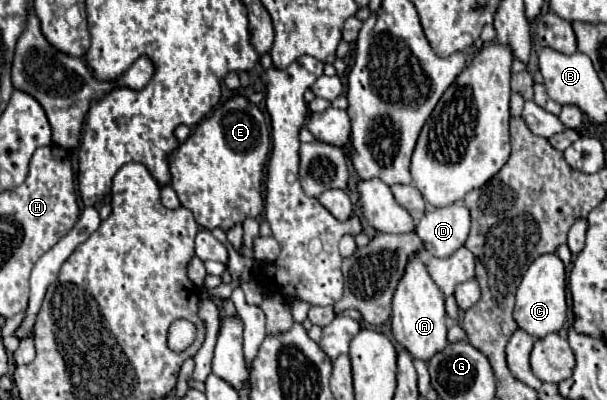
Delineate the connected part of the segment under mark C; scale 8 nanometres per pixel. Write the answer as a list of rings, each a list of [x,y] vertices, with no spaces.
[[[557,254],[539,256],[525,272],[517,294],[513,318],[521,330],[533,338],[545,338],[551,332],[559,332],[567,320],[567,298],[565,298],[565,266]]]

